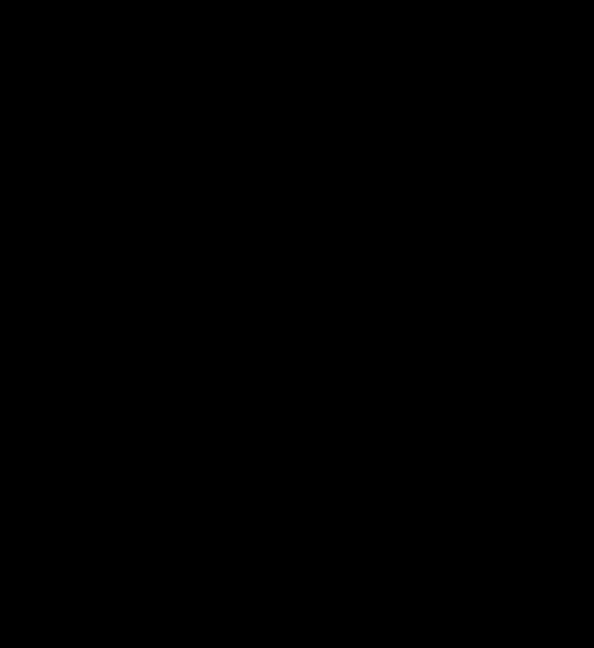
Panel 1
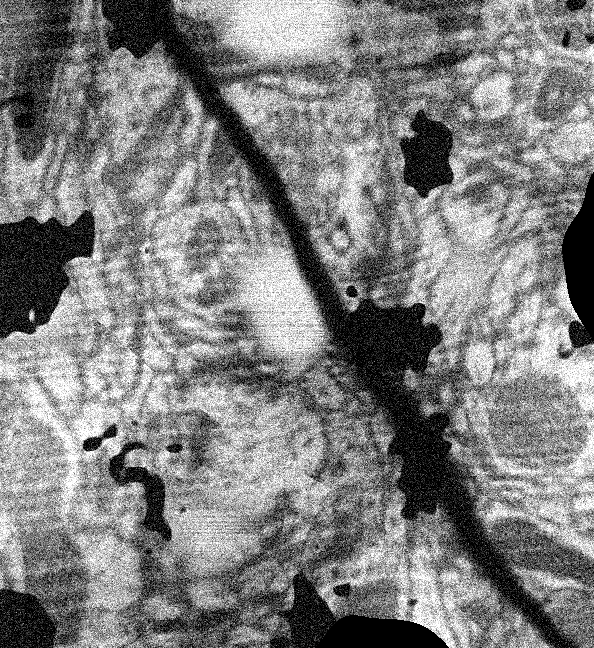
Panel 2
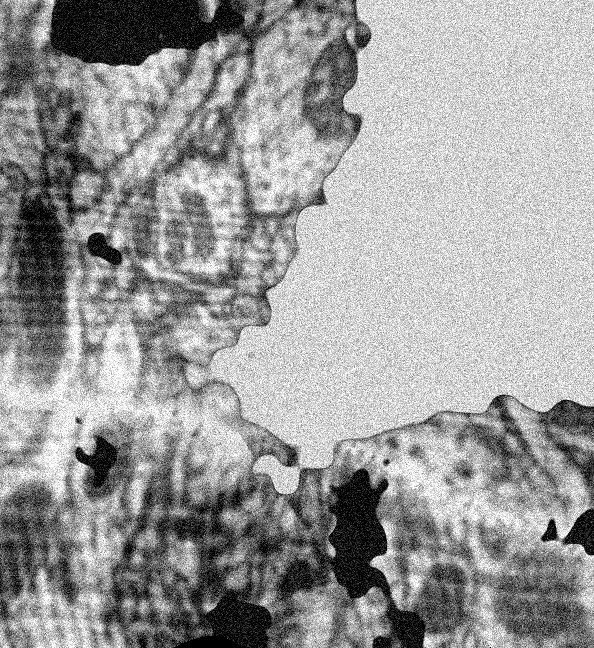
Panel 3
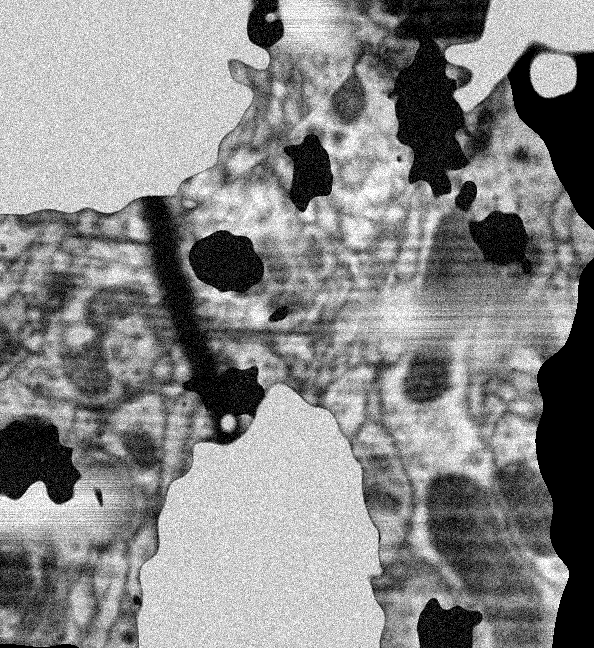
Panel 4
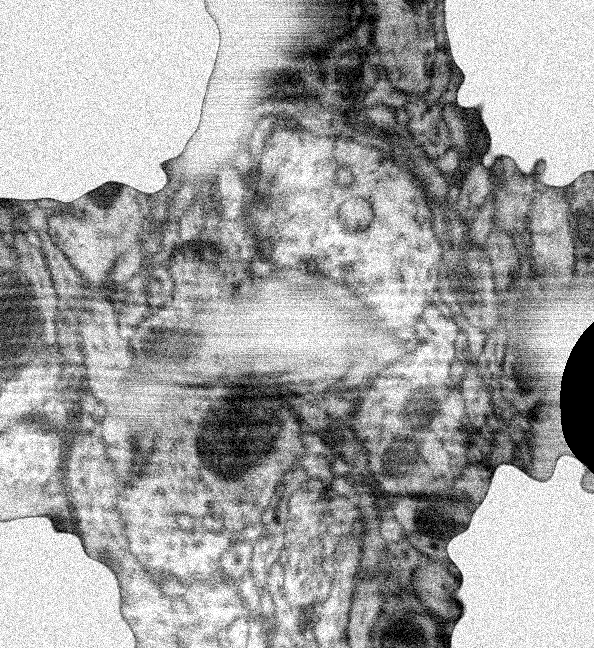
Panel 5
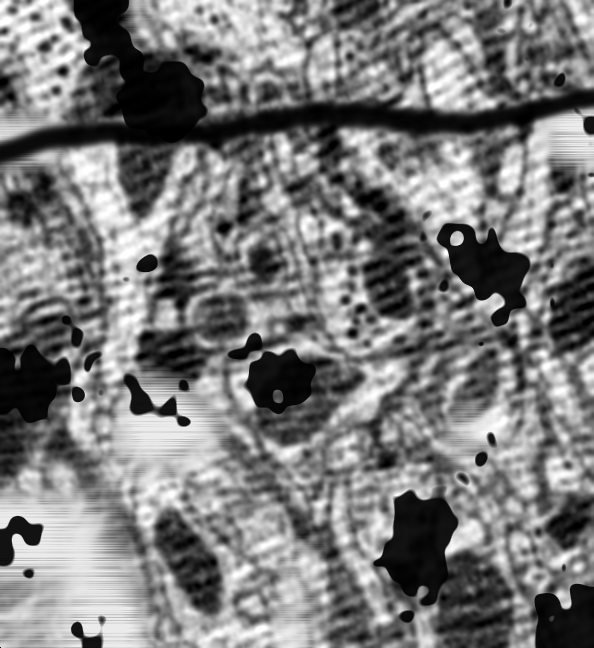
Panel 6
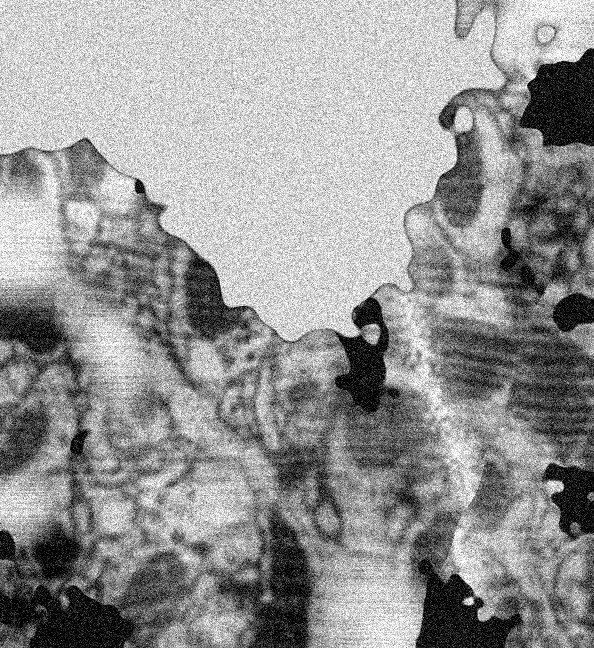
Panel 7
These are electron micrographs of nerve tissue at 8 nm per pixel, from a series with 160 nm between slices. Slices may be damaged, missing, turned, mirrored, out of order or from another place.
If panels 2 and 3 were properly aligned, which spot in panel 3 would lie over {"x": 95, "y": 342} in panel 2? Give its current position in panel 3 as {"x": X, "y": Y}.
{"x": 91, "y": 293}

